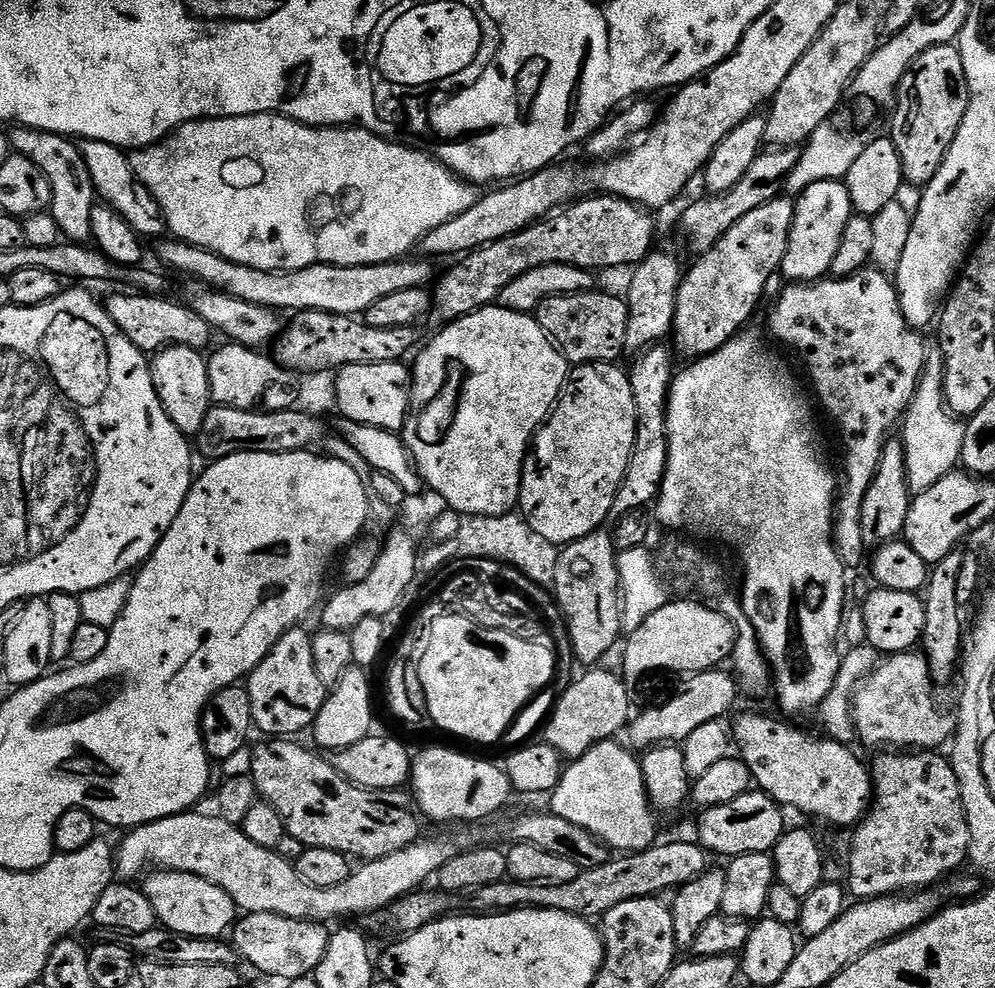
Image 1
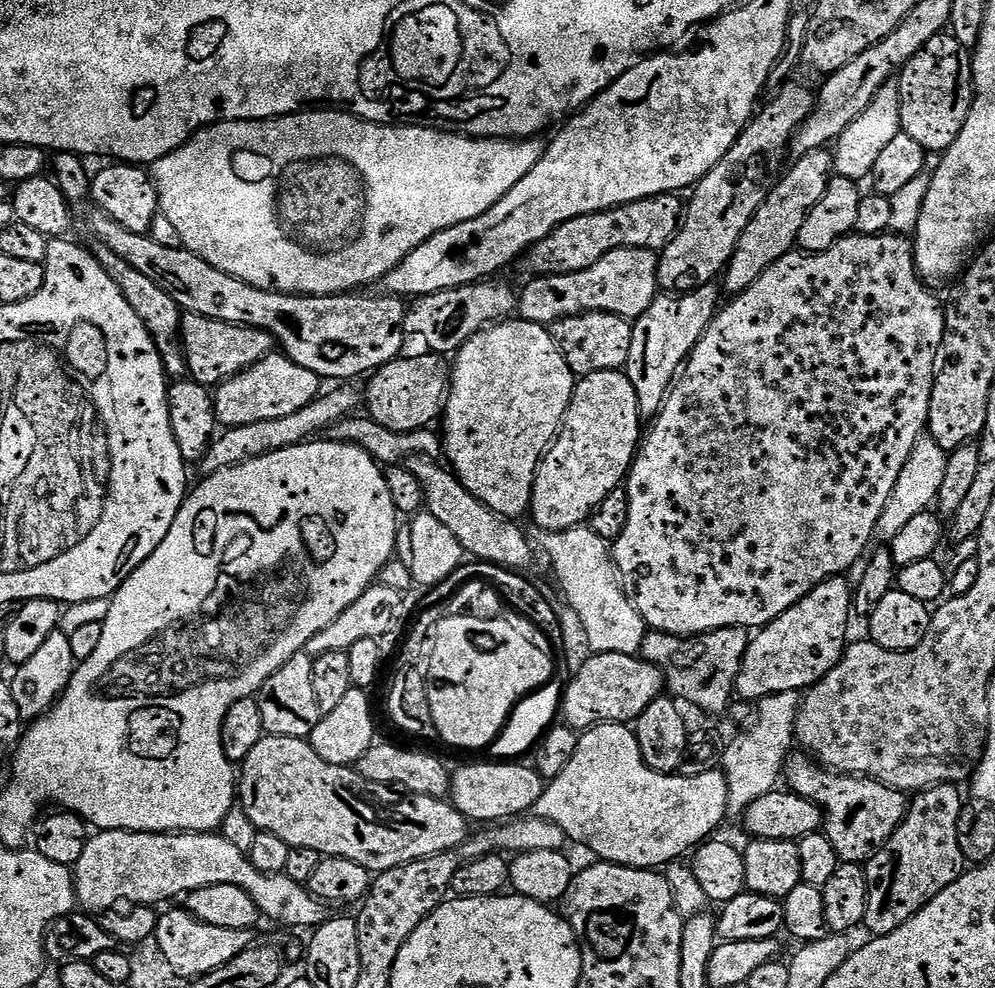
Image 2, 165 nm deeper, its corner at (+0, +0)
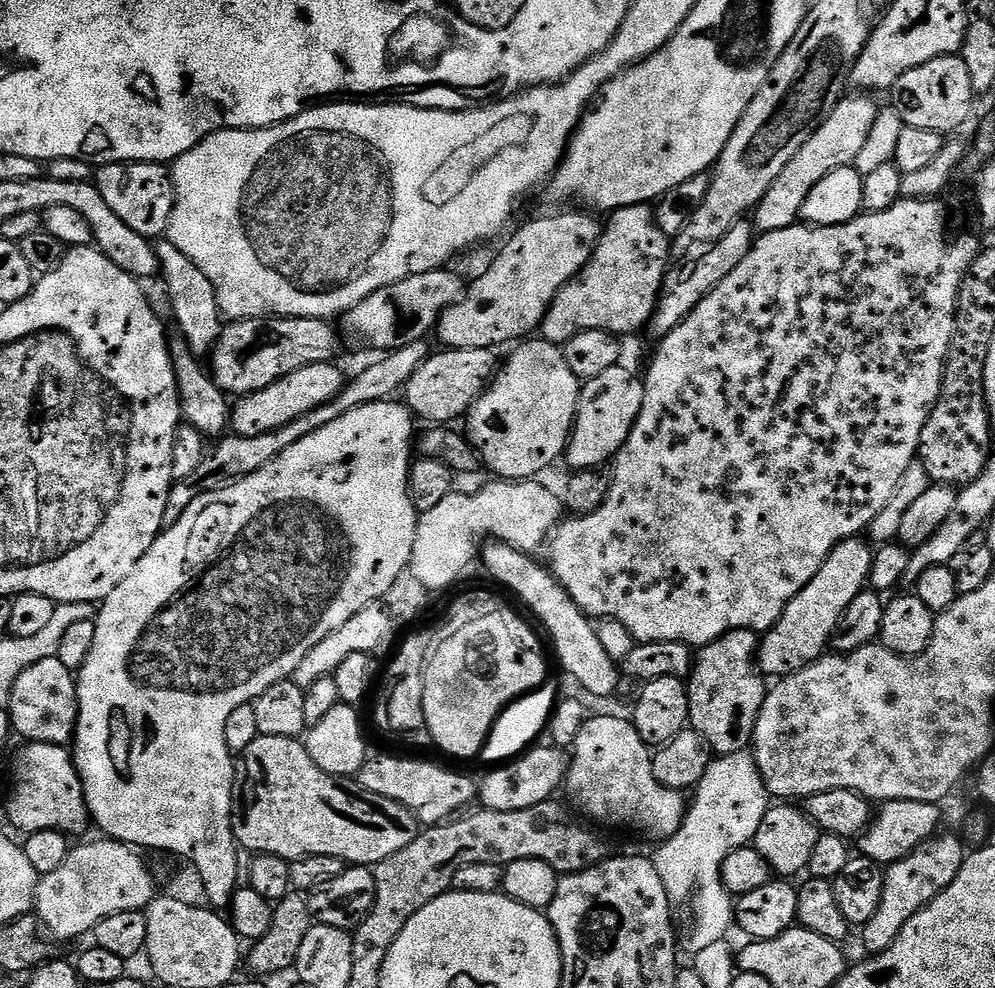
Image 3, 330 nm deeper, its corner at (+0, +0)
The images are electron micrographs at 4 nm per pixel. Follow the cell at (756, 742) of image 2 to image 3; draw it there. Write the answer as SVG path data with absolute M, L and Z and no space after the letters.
M745 750L743 752L735 752L734 754L726 754L725 756L716 756L715 758L709 759L708 769L706 774L700 783L696 785L694 789L694 795L696 797L691 797L690 800L690 811L684 817L684 825L681 826L680 831L676 833L675 836L670 840L665 840L659 845L660 848L656 852L656 856L651 857L652 865L658 870L658 878L662 878L662 886L666 886L666 894L670 898L670 902L673 906L680 906L684 904L687 900L692 900L692 933L688 936L688 948L689 953L695 954L701 952L702 950L707 950L714 942L719 940L724 940L727 937L728 931L733 931L734 928L734 898L726 890L726 886L722 882L722 862L726 862L728 855L734 850L739 848L749 847L755 841L756 835L758 834L758 826L762 826L762 818L766 818L770 807L770 797L766 786L764 785L763 778L760 777L760 771L756 765L756 760L752 757L751 751Z

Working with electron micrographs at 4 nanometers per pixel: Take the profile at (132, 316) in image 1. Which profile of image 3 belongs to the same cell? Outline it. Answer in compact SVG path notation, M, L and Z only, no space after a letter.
M294 316L291 318L265 318L262 320L234 320L225 323L220 330L210 353L210 371L212 379L229 397L239 398L249 396L258 390L266 390L278 378L286 378L286 374L294 374L294 370L302 370L302 366L315 364L331 364L340 352L342 336L335 327L332 328L327 319L319 320L309 316Z

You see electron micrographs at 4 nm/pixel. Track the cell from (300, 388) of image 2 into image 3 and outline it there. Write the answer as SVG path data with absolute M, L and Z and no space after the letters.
M335 363L302 366L302 370L294 370L294 374L286 374L286 378L278 378L266 390L258 390L249 396L239 397L231 405L232 419L230 428L237 436L254 438L258 434L277 432L282 426L310 414L318 406L330 402L344 389L346 376L336 369Z

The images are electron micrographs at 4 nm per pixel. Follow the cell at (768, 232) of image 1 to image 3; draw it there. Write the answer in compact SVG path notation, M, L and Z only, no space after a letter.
M856 94L860 96L845 95L843 100L838 102L834 114L826 118L824 125L790 158L786 170L778 174L774 186L766 190L760 205L754 209L754 228L757 233L763 234L789 228L800 220L802 202L806 202L806 196L826 174L830 174L839 168L847 168L855 165L858 153L862 146L866 146L866 140L870 138L872 127L878 115L878 104L875 104L873 97L868 94Z

